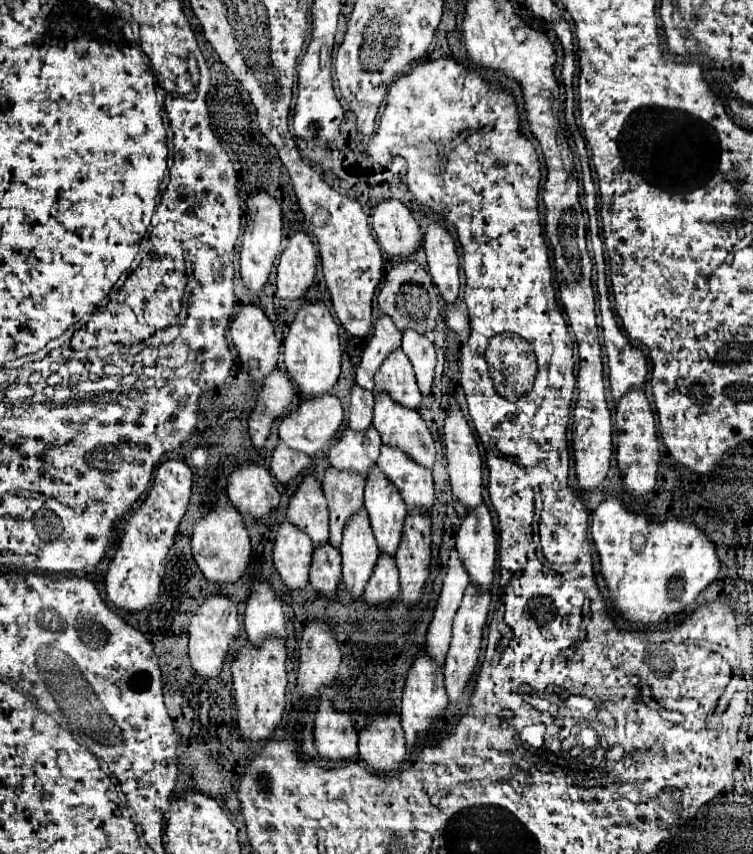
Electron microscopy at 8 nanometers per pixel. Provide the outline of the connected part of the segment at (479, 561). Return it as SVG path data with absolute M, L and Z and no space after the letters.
M484 503L464 517L456 535L456 551L466 567L470 583L474 583L480 591L492 589L496 535L490 511Z

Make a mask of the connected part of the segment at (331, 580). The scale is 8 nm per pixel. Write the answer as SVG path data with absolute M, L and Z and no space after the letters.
M326 543L324 547L314 551L310 567L310 585L318 595L334 599L340 579L342 579L340 551L334 549L330 543Z

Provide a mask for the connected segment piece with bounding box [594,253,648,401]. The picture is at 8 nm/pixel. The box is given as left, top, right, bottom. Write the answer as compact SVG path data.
M594 253L594 263L598 269L598 299L600 299L600 317L602 317L602 331L604 331L604 347L606 347L606 357L608 357L608 379L610 379L610 389L612 389L612 397L622 399L622 395L628 395L628 391L632 389L644 389L646 383L646 359L642 355L642 351L638 351L628 337L622 333L614 309L608 301L608 287L606 287L606 269L604 269L604 257L602 253Z

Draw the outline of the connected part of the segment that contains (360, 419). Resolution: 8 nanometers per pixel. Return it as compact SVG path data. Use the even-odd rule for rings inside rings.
M358 385L352 389L352 399L350 399L350 429L352 431L366 431L372 425L372 413L374 413L374 395L372 391L366 391Z

